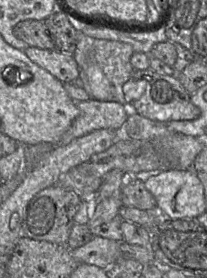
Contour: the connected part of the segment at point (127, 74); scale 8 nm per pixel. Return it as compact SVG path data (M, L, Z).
M79 30L79 41L73 57L79 68L79 78L86 82L86 70L91 64L98 64L110 82L110 95L108 101L118 102L122 105L126 104L123 86L131 77L133 66L130 59L134 53L131 45L120 41L112 41L106 39L96 39L82 34Z

